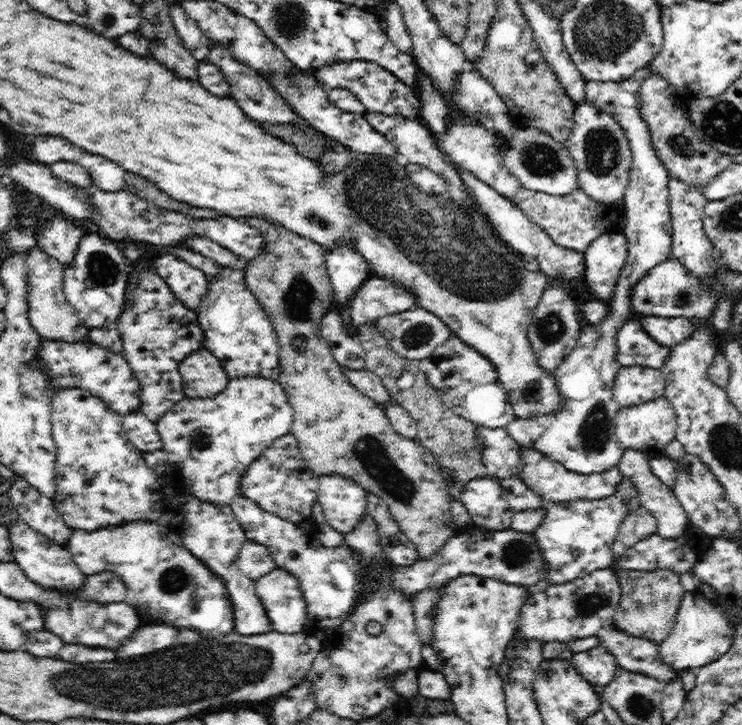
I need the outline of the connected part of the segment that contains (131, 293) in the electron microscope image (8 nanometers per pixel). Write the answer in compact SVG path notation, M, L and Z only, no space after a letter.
M148 266L142 270L132 270L127 280L125 300L125 309L114 325L123 341L120 353L139 380L140 411L155 423L167 410L186 398L180 364L190 354L205 348L205 330L196 309L177 298L168 282L152 268L148 270Z

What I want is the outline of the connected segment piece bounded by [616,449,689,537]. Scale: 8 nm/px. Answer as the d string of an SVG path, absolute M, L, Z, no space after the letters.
M624 450L624 456L618 461L617 469L621 471L624 478L630 478L631 482L638 491L638 500L641 507L647 509L656 520L656 533L666 537L685 537L684 532L689 524L689 518L683 509L681 502L676 498L673 490L654 476L650 465L648 465L649 456L634 450Z

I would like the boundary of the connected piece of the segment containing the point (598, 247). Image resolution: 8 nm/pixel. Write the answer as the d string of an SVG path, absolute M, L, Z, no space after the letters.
M606 233L584 251L587 271L586 285L596 291L593 300L606 303L614 292L615 282L629 257L629 236L622 233Z

